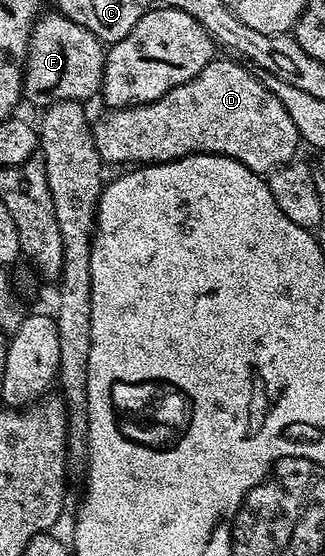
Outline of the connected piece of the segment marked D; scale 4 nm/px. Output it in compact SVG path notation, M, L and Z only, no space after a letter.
M223 58L211 60L198 75L190 78L190 82L182 82L182 86L174 86L169 92L162 94L162 98L158 98L154 102L134 104L131 108L108 108L104 110L104 113L97 120L95 117L91 121L92 137L94 138L94 146L98 150L101 161L105 165L128 164L124 166L143 166L146 164L165 164L183 156L225 156L231 160L242 162L242 166L246 166L251 172L261 174L273 172L275 168L281 168L284 164L293 163L297 159L296 151L302 148L302 141L298 134L298 126L294 126L294 121L291 120L290 114L286 114L286 106L282 106L282 102L278 102L276 95L265 86L263 79L251 67L245 66L239 59L228 59L232 60L223 60Z

